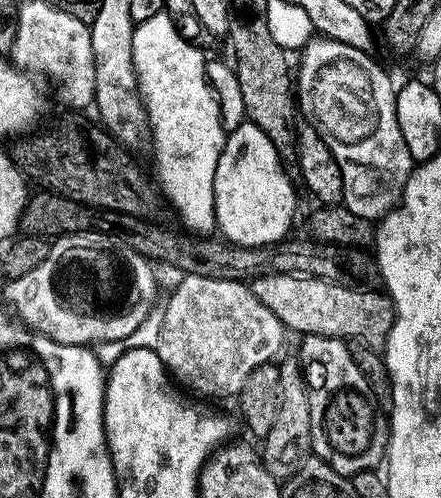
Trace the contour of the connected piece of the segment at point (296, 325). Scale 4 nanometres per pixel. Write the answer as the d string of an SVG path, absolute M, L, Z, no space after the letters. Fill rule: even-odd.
M262 274L249 283L251 295L288 331L296 330L299 336L320 334L330 338L360 338L367 346L382 348L395 323L395 310L386 293L379 290L354 290L297 274Z

